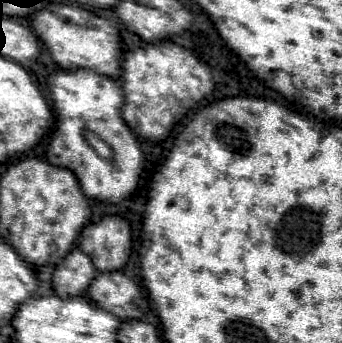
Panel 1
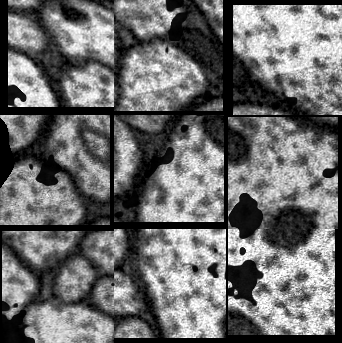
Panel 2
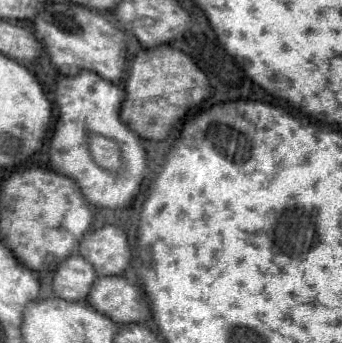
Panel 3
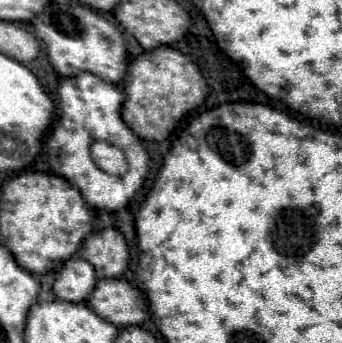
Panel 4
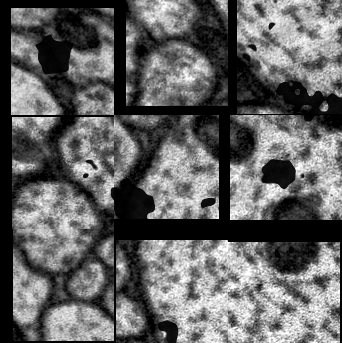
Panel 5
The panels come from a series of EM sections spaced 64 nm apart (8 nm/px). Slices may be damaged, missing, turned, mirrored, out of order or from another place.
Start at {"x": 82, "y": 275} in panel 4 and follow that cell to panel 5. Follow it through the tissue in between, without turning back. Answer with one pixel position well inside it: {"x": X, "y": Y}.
{"x": 88, "y": 283}

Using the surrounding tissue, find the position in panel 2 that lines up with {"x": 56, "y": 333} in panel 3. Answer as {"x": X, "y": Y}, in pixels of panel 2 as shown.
{"x": 58, "y": 335}

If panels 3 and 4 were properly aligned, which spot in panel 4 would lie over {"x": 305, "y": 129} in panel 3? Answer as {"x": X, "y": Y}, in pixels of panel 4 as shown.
{"x": 305, "y": 129}

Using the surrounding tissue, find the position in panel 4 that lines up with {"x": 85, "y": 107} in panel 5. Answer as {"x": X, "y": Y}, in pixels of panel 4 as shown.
{"x": 75, "y": 100}

